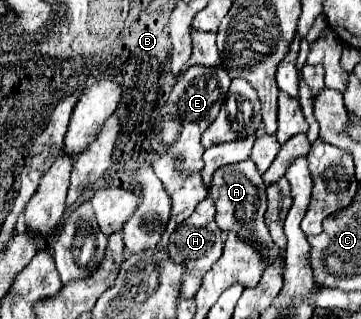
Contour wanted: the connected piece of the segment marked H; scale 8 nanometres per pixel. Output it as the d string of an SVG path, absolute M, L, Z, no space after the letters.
M208 197L208 199L204 199L204 201L194 209L194 213L192 213L186 221L182 221L182 223L176 227L176 231L170 235L170 243L168 243L170 259L188 265L188 271L186 271L186 277L184 277L184 283L182 283L182 293L180 293L182 299L194 299L194 297L196 297L196 291L200 289L206 271L208 271L208 269L220 259L220 255L222 255L224 241L222 241L222 231L218 229L216 221L214 221L214 213L216 213L214 201Z

